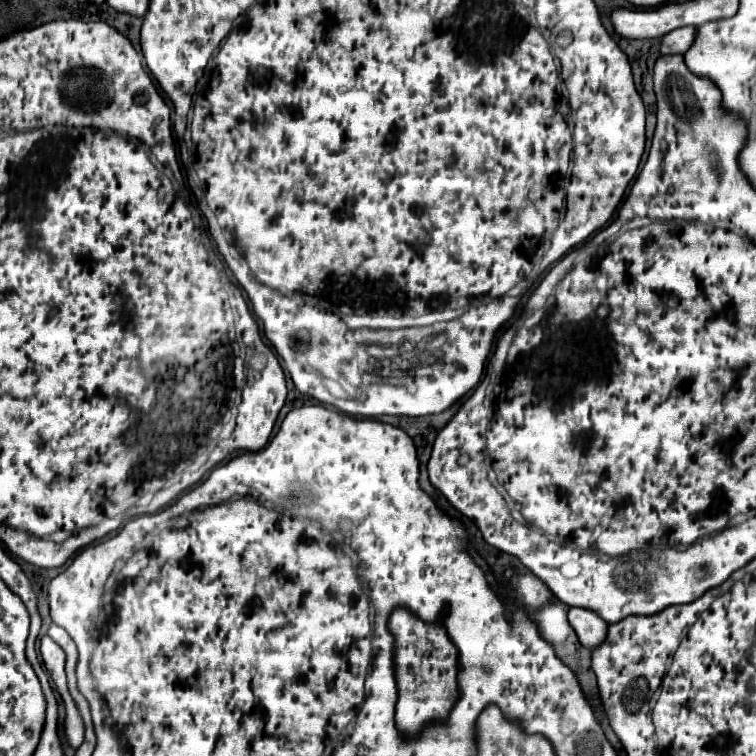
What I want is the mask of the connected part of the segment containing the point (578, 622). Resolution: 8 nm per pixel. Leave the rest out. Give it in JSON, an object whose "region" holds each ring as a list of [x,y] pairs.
{"region":[[[577,606],[569,608],[569,622],[579,636],[579,642],[587,648],[599,646],[607,634],[607,622],[603,622],[603,618],[599,618],[599,614],[591,610],[583,610]]]}

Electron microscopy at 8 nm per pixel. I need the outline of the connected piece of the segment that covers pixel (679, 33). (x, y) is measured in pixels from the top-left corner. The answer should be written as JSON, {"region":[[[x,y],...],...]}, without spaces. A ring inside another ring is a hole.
{"region":[[[695,26],[673,30],[671,34],[665,34],[659,40],[659,52],[661,54],[685,54],[693,40],[695,40]]]}

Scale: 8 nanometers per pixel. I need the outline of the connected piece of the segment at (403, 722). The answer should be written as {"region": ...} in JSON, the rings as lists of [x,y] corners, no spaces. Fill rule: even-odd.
{"region":[[[403,608],[391,614],[389,630],[397,640],[395,674],[399,700],[395,706],[395,722],[403,734],[415,734],[423,722],[441,720],[449,714],[457,694],[457,650],[441,626],[425,624]]]}

